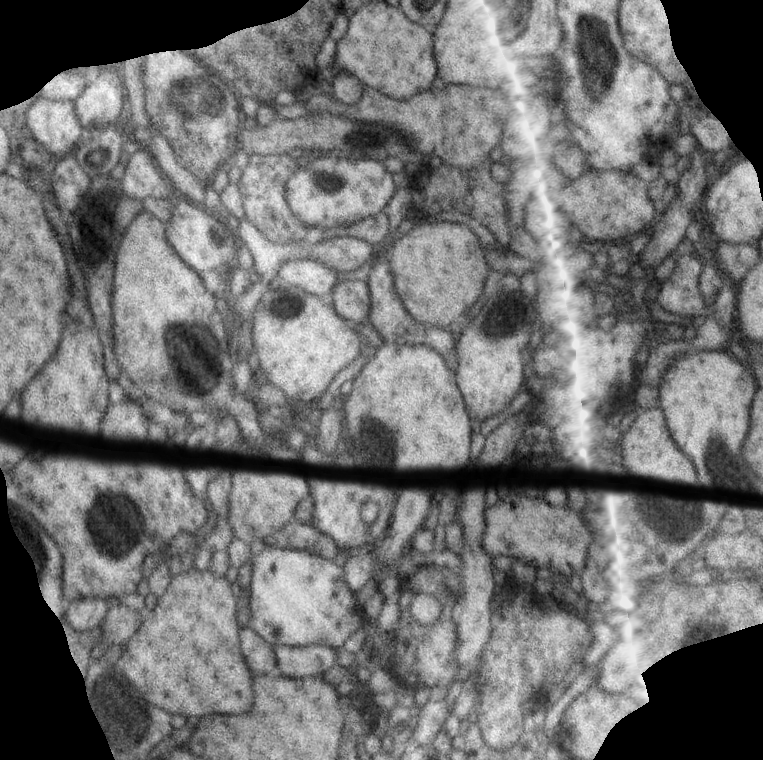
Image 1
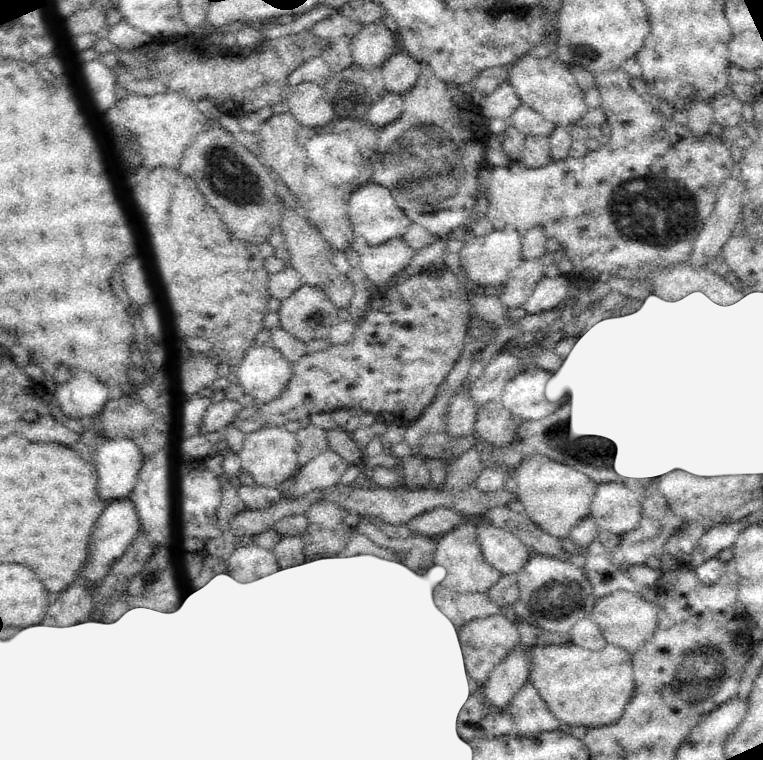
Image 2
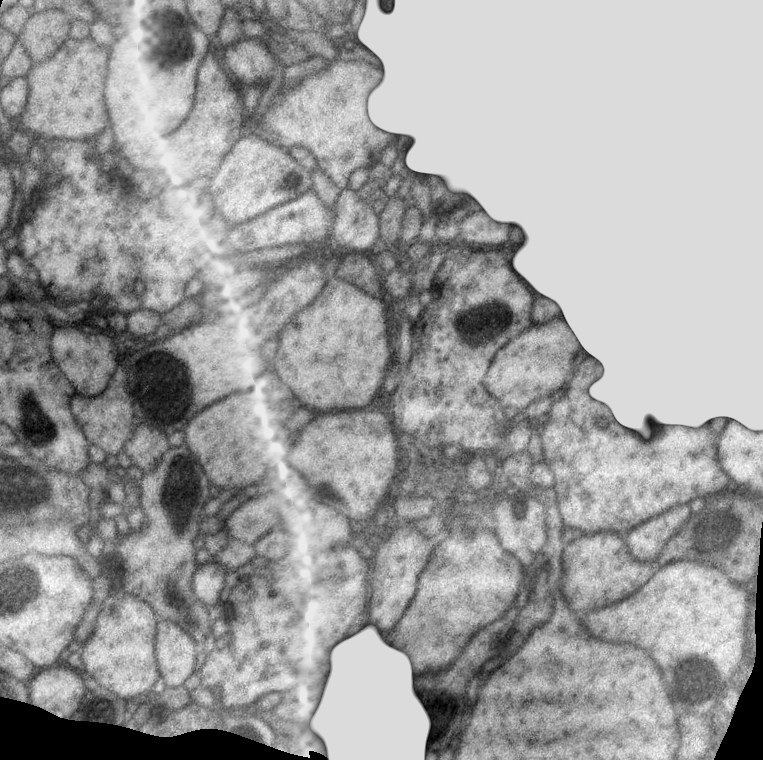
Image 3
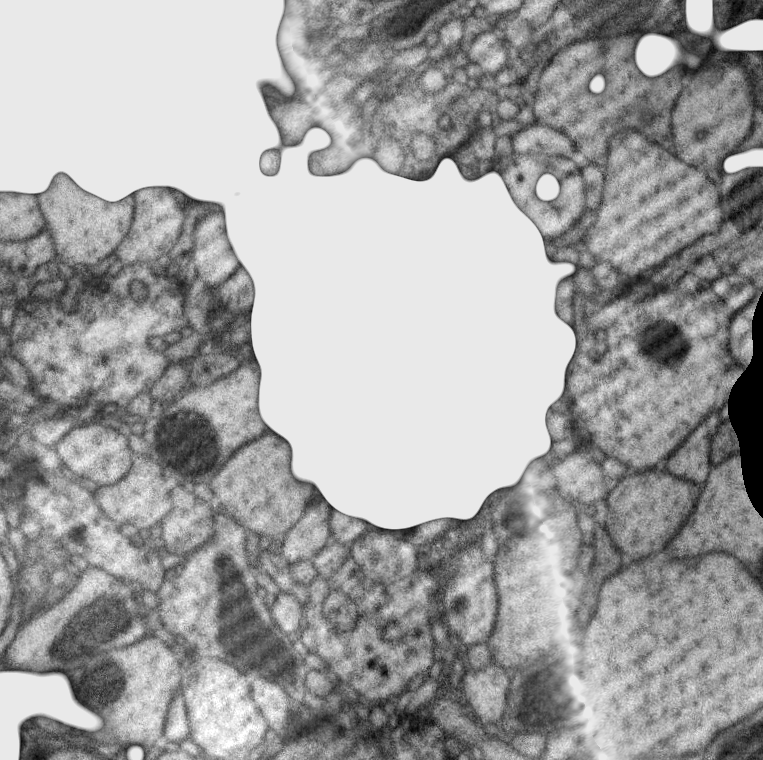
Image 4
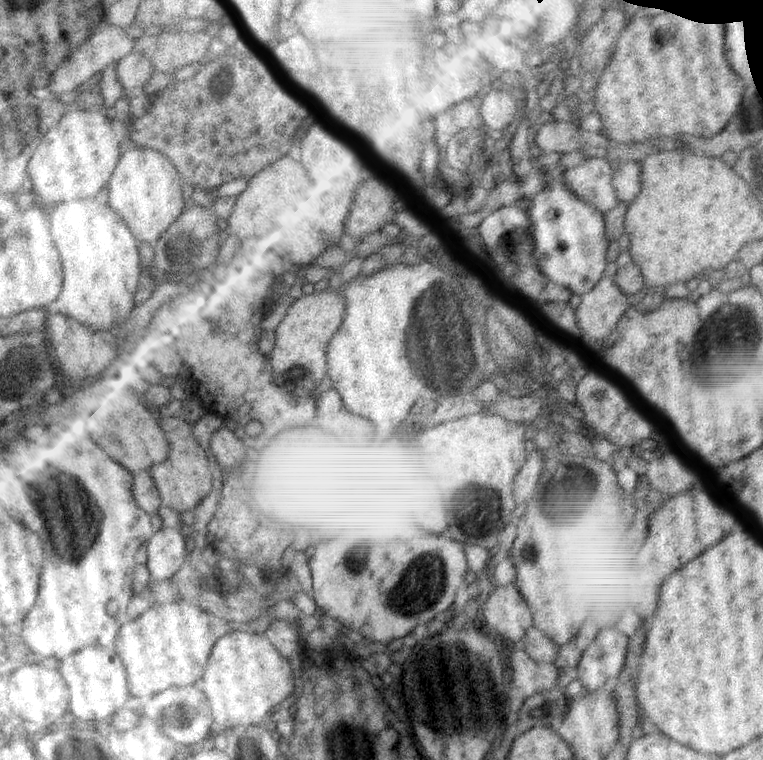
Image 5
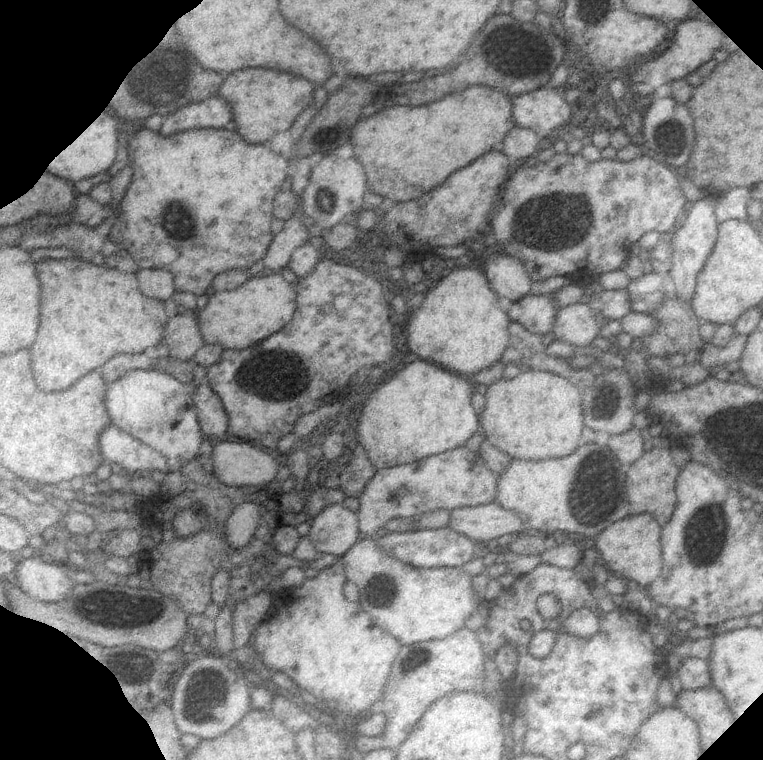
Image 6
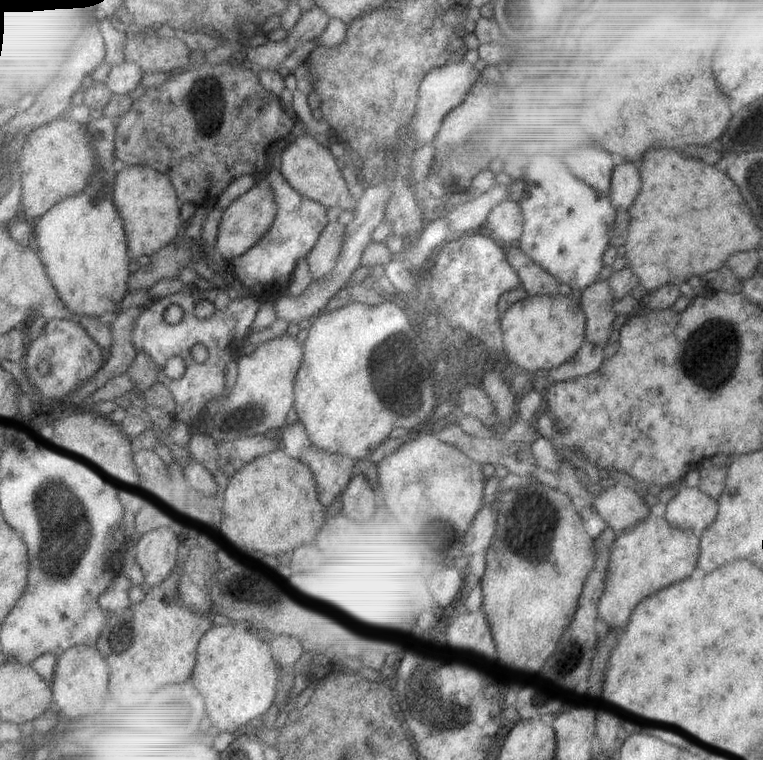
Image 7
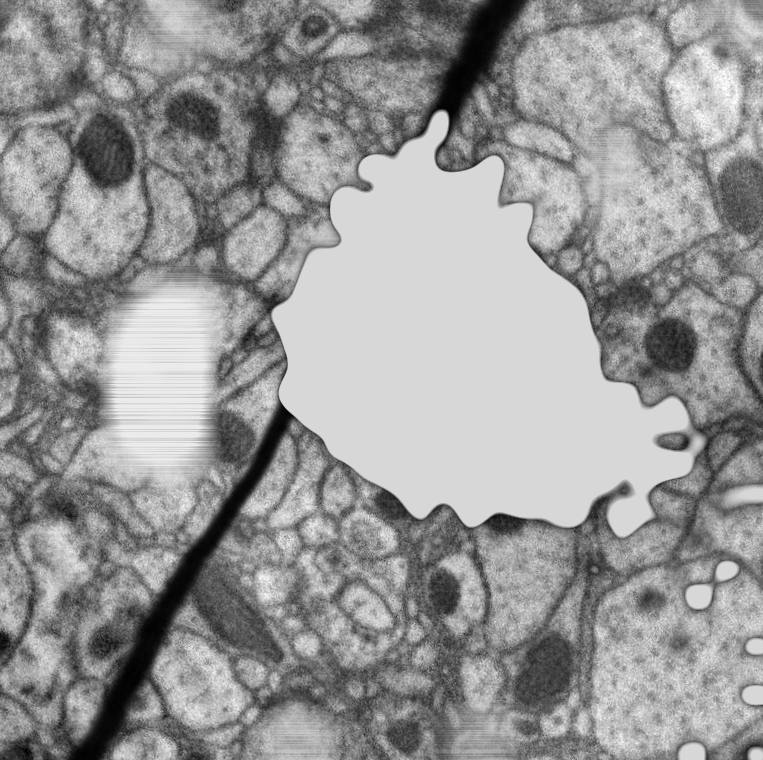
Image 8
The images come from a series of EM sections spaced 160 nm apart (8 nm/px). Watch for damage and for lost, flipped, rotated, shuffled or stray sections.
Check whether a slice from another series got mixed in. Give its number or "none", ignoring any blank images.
2

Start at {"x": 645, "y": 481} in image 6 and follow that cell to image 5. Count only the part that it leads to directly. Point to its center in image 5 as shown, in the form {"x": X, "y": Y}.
{"x": 183, "y": 480}

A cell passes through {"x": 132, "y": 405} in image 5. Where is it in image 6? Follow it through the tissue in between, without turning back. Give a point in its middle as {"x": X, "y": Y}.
{"x": 632, "y": 547}

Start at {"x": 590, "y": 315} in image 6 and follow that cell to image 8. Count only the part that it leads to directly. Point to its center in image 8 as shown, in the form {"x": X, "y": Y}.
{"x": 301, "y": 501}

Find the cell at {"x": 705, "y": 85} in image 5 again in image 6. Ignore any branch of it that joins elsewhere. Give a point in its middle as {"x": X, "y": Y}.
{"x": 40, "y": 436}

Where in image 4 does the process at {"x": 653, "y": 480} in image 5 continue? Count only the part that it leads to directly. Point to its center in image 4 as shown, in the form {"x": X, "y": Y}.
{"x": 579, "y": 479}

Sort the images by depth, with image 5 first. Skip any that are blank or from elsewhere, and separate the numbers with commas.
5, 7, 1, 8, 4, 3, 6

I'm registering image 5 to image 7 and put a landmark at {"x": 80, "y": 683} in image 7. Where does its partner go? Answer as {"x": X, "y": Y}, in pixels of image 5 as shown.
{"x": 85, "y": 687}

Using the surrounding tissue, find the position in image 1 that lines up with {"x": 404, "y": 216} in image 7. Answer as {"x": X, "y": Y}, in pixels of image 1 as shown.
{"x": 440, "y": 527}

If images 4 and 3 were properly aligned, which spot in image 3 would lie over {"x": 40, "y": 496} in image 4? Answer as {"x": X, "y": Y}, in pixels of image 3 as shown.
{"x": 23, "y": 388}

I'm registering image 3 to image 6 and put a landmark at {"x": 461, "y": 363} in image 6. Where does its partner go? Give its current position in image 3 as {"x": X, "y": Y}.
{"x": 315, "y": 420}

